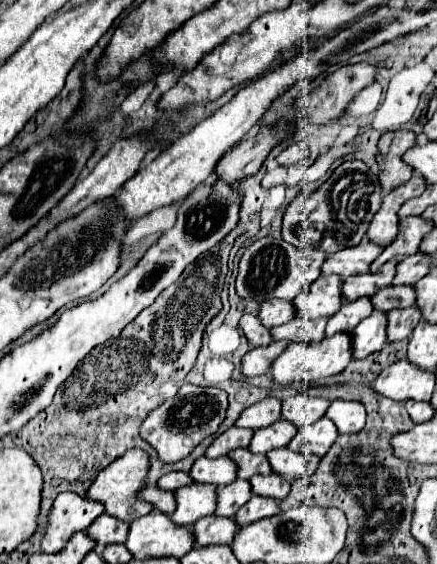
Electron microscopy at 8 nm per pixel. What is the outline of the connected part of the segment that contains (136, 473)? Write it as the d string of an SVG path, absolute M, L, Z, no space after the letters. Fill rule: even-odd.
M141 449L127 451L123 457L119 457L117 461L113 461L107 469L103 469L99 473L99 477L95 479L95 483L87 491L87 499L103 503L107 515L117 517L117 519L127 521L127 523L133 523L137 517L143 517L143 515L151 513L153 507L149 503L143 503L143 501L137 499L137 491L145 483L147 465L149 465L149 459L147 459L147 455ZM125 509L127 509L127 513L125 513ZM129 511L133 511L133 513L129 513Z

